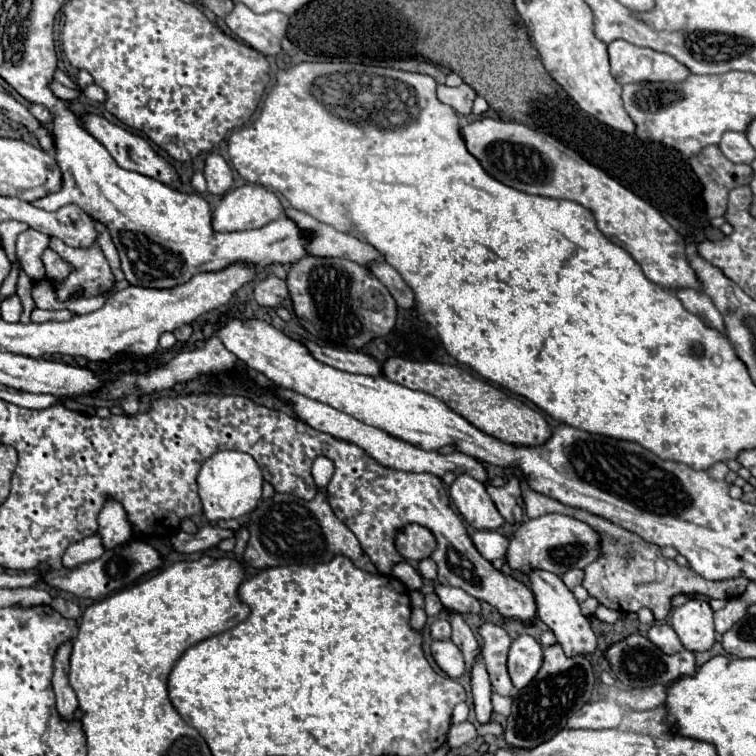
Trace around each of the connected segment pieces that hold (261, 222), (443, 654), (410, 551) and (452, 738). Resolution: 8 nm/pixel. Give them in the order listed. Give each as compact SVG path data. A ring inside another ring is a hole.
M244 184L222 196L212 210L212 228L216 232L262 228L282 216L280 200L274 192L258 184Z
M452 640L432 642L430 652L432 652L432 658L436 660L436 664L440 666L440 670L444 670L450 678L460 678L466 672L462 652L458 650L458 646Z
M408 524L396 532L394 546L404 560L422 560L434 552L434 536L424 526Z
M462 722L462 724L454 724L448 732L448 746L450 748L458 748L462 744L472 742L478 736L476 728L470 722Z

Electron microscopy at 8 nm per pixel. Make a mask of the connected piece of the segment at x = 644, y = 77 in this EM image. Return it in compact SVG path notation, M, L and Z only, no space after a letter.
M626 40L610 42L608 56L610 72L622 86L632 82L682 82L690 74L686 66L676 58L670 58L670 54L636 46Z

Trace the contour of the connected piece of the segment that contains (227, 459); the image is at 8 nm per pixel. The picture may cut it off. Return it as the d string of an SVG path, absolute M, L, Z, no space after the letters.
M238 450L216 452L202 464L198 474L198 494L202 500L204 516L210 522L232 520L232 518L238 520L246 516L250 510L256 508L258 500L262 498L262 484L264 484L264 478L262 478L260 466L250 454L238 452Z

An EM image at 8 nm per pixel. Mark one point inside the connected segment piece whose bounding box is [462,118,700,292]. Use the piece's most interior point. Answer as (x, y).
(535, 162)

